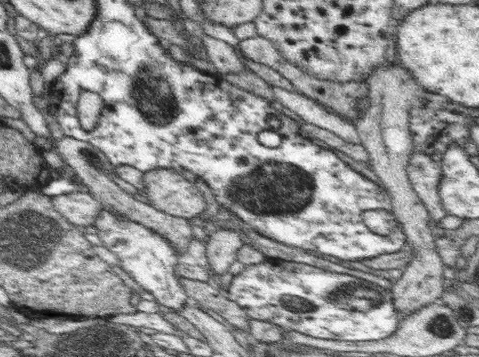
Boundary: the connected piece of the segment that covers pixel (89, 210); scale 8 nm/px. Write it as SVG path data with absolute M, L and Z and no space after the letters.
M71 192L50 198L55 211L77 227L93 226L105 206L89 192Z

